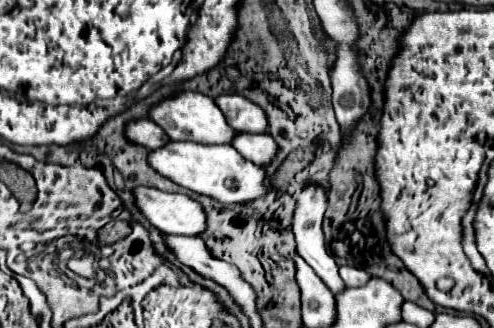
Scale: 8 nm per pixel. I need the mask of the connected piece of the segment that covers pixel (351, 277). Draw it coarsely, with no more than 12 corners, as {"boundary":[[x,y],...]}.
{"boundary":[[341,266],[339,276],[351,288],[367,284],[367,272]]}

